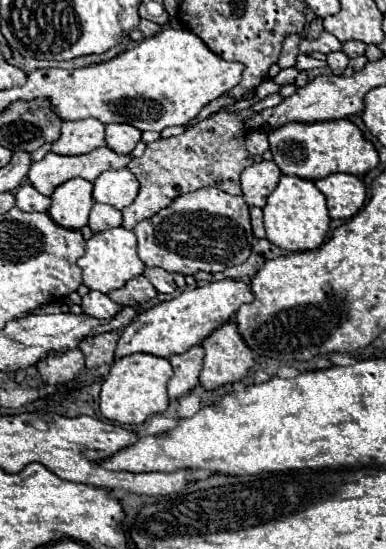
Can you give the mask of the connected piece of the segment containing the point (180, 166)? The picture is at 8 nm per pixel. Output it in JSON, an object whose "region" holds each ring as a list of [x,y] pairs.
{"region":[[[274,93],[254,105],[252,109],[240,111],[240,113],[216,113],[208,119],[196,123],[182,135],[160,139],[154,143],[148,143],[142,157],[132,159],[126,169],[130,169],[138,183],[140,191],[138,197],[132,201],[132,205],[122,209],[122,227],[134,229],[134,225],[142,219],[148,219],[156,215],[160,209],[168,207],[172,197],[178,197],[180,193],[190,193],[192,189],[200,189],[204,185],[216,185],[218,189],[224,189],[230,195],[240,195],[240,173],[254,163],[252,155],[246,151],[246,135],[244,135],[244,117],[250,117],[254,111],[274,107],[282,101],[282,95]]]}

